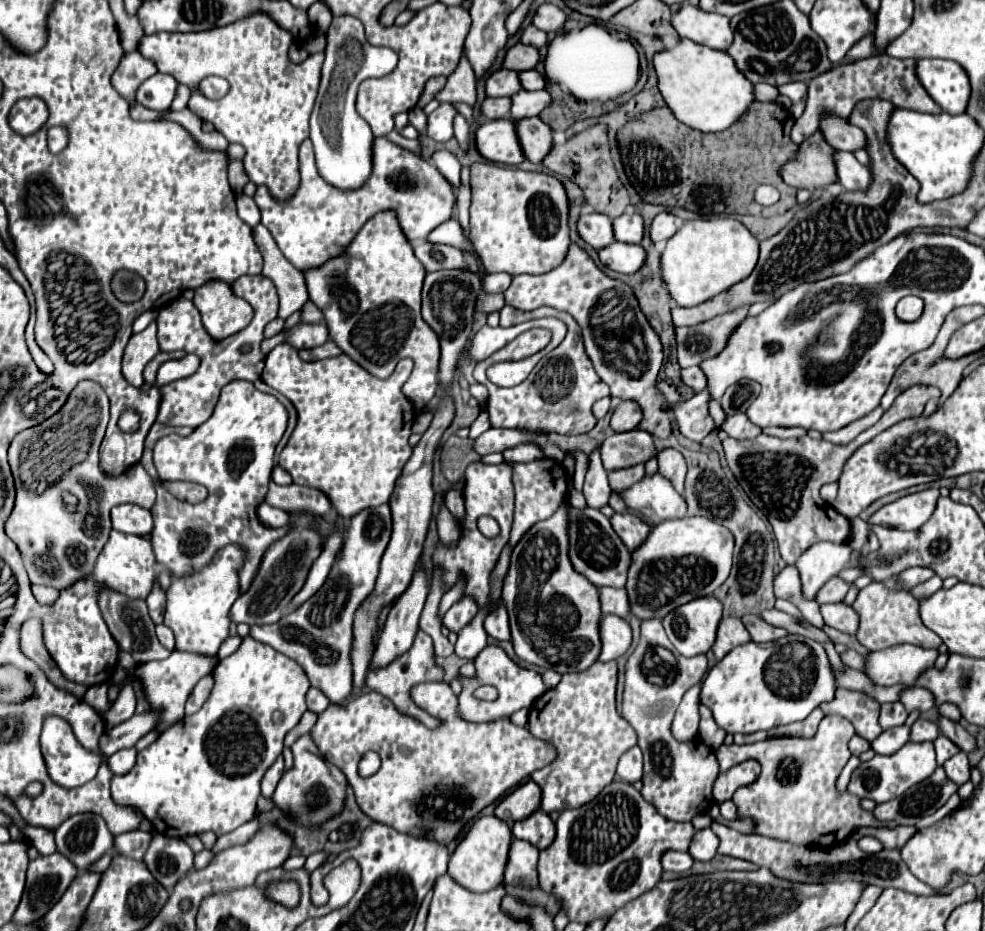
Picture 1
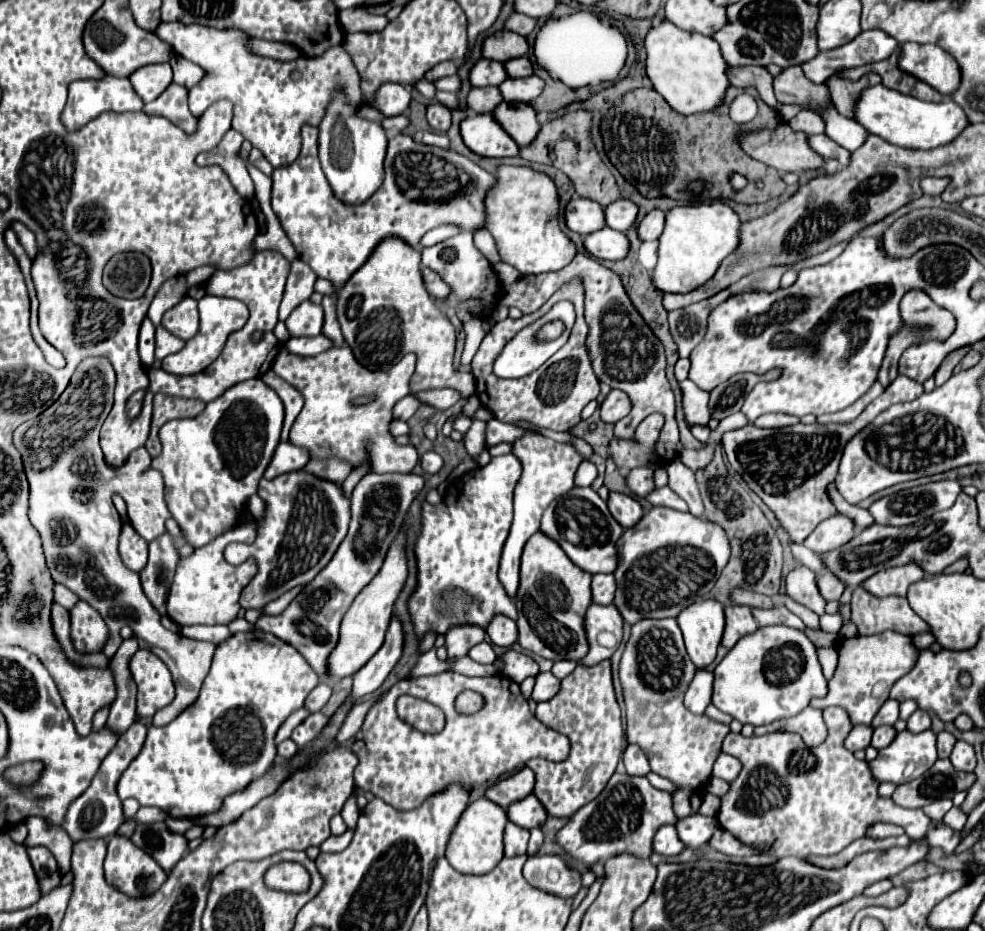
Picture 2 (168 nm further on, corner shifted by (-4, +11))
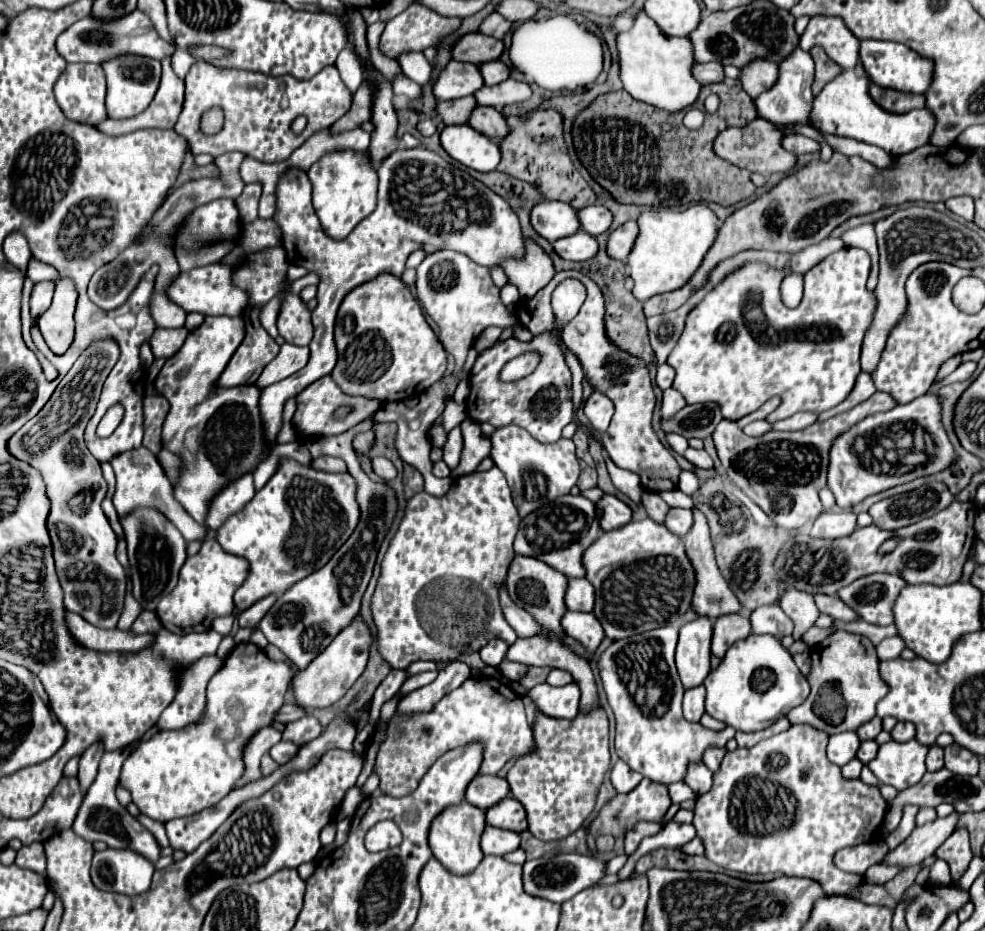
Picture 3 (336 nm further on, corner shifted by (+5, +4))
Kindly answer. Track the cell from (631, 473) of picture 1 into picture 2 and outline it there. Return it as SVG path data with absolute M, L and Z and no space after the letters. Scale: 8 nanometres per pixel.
M648 466L634 468L634 470L630 470L628 476L626 476L626 484L628 484L628 488L630 488L634 494L646 496L646 494L650 494L650 490L654 490L652 474L654 474L654 470L648 468Z

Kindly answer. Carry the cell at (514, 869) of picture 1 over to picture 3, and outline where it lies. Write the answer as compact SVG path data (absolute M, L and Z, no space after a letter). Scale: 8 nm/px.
M487 825L481 835L481 849L485 855L505 855L519 847L519 835L507 829Z

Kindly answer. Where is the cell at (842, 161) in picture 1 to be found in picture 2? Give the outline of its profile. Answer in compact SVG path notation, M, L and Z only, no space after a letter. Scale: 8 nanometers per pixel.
M818 134L818 136L808 136L808 144L826 160L838 160L840 166L848 166L850 164L850 152L842 146L838 146L832 138L828 138L826 134Z

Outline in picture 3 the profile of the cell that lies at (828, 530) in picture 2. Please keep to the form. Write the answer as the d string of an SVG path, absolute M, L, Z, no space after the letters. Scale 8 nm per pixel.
M843 511L843 513L821 513L811 529L811 537L845 537L849 533L855 531L855 521L857 515L851 511Z

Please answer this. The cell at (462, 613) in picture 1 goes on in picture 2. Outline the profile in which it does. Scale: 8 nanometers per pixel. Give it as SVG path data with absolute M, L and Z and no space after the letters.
M456 624L456 626L450 626L450 630L446 632L448 656L452 656L452 658L464 656L470 646L482 642L484 638L486 638L484 628L480 628L476 624Z

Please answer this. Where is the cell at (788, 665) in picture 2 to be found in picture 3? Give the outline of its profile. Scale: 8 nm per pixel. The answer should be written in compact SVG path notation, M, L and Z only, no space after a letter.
M749 635L747 639L733 643L719 667L709 673L703 685L707 689L707 713L745 733L769 727L789 709L801 705L809 695L809 683L797 669L793 657L779 639L769 635Z

